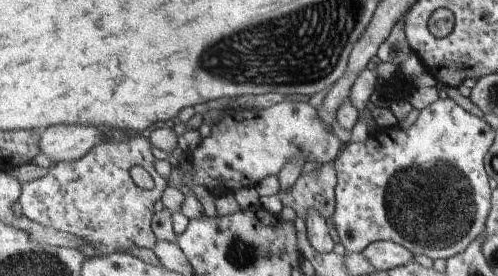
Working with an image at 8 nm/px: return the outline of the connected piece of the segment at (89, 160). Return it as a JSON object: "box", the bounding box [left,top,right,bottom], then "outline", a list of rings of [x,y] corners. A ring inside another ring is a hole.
{"box":[18,133,166,254],"outline":[[[130,133],[124,142],[103,142],[91,153],[68,162],[56,162],[43,178],[21,185],[18,204],[23,215],[56,231],[68,232],[88,240],[100,254],[138,246],[152,250],[158,239],[150,228],[154,204],[161,200],[166,180],[154,168],[151,143],[147,134]],[[133,166],[141,166],[154,179],[154,188],[144,190],[130,177]]]}

